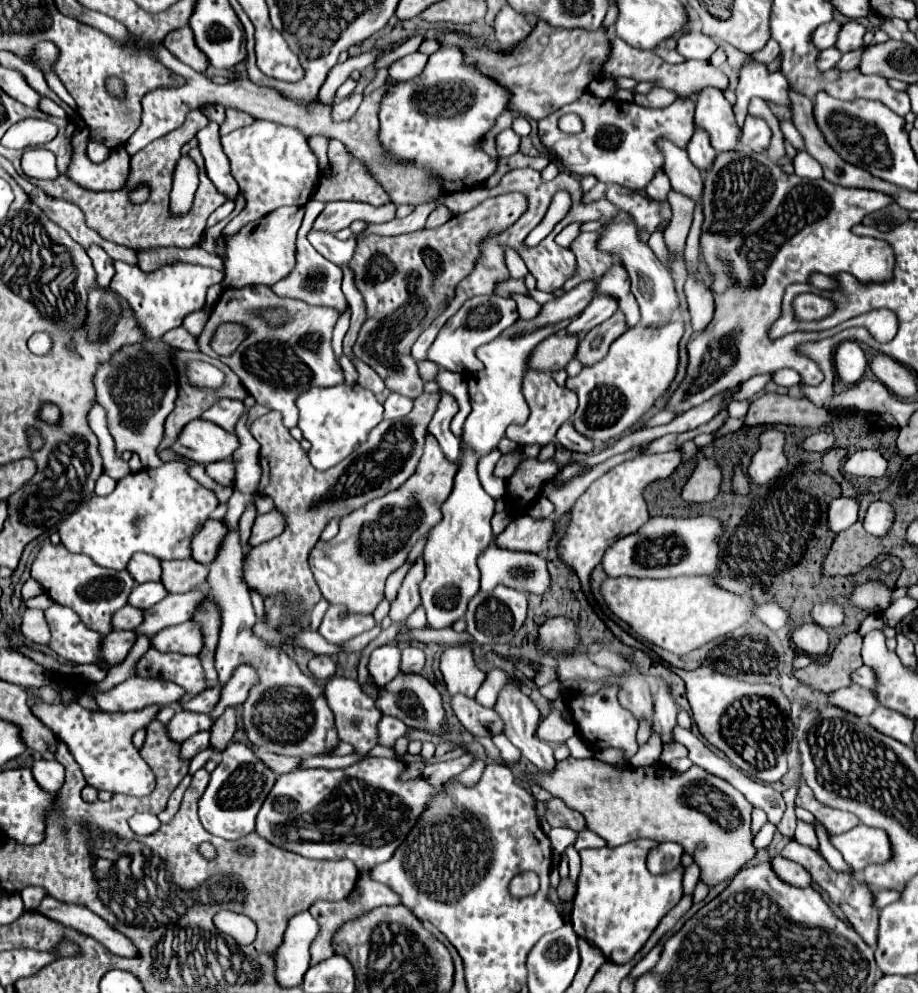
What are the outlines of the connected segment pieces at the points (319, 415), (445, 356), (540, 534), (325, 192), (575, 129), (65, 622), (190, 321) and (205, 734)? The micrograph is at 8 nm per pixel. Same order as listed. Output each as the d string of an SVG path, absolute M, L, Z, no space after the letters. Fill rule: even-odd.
M336 385L336 387L312 387L304 391L296 399L296 407L300 409L300 421L298 427L306 441L310 441L308 457L312 465L320 471L334 467L342 459L346 459L348 453L352 453L360 443L368 439L368 433L382 421L384 407L376 401L374 393L354 385Z
M480 295L468 299L460 311L446 321L442 331L438 333L436 341L432 343L428 351L428 359L438 363L442 369L448 371L458 371L458 373L472 373L480 371L482 361L476 357L476 349L498 337L504 329L512 327L518 321L518 311L516 311L516 301L514 299L504 299L500 295Z
M516 515L504 533L496 535L496 543L512 551L532 551L546 555L548 543L556 533L556 521L552 519L534 519L528 515Z
M332 139L328 143L328 161L334 173L318 181L310 197L312 201L362 201L370 205L384 205L390 201L384 189L348 155L340 141Z
M564 115L564 117L558 121L558 127L560 127L564 133L580 133L580 131L582 131L582 123L580 123L580 117L578 117L578 115Z
M54 603L50 609L46 609L46 619L52 631L50 649L62 659L72 663L106 663L100 653L102 637L88 629L72 609Z
M206 307L206 309L202 309L202 311L194 311L188 319L184 319L184 327L188 329L188 333L192 335L192 337L200 337L200 333L204 331L204 327L206 327L206 321L208 321L208 317L210 317L210 309Z
M200 731L200 733L192 735L190 739L186 739L182 743L182 757L192 759L196 753L200 753L202 749L208 747L208 741L210 741L210 731Z

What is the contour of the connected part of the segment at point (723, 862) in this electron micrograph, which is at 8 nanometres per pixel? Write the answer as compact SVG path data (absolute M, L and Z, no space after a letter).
M568 757L556 765L556 775L536 775L534 781L550 791L552 795L564 799L568 807L580 811L586 817L586 827L606 839L608 847L624 845L632 839L654 839L654 841L674 841L684 847L686 853L694 857L694 861L702 869L702 881L708 885L718 885L720 881L732 879L750 859L756 857L754 847L754 833L750 829L750 813L752 803L732 787L728 781L708 773L702 767L692 765L688 771L680 773L664 765L662 761L648 765L648 767L616 767L594 757L590 759L574 759Z

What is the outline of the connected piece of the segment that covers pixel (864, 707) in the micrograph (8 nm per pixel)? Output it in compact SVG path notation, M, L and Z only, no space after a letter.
M850 685L830 693L830 703L836 707L844 707L844 711L852 711L860 717L868 717L880 705L876 693L860 685Z

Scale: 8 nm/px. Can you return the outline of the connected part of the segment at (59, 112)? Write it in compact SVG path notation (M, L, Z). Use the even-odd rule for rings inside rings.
M42 97L42 101L40 101L40 109L46 113L46 115L49 116L55 116L55 117L66 117L67 114L60 107L60 105L56 105L54 101L50 101L50 99L46 99L46 97Z

